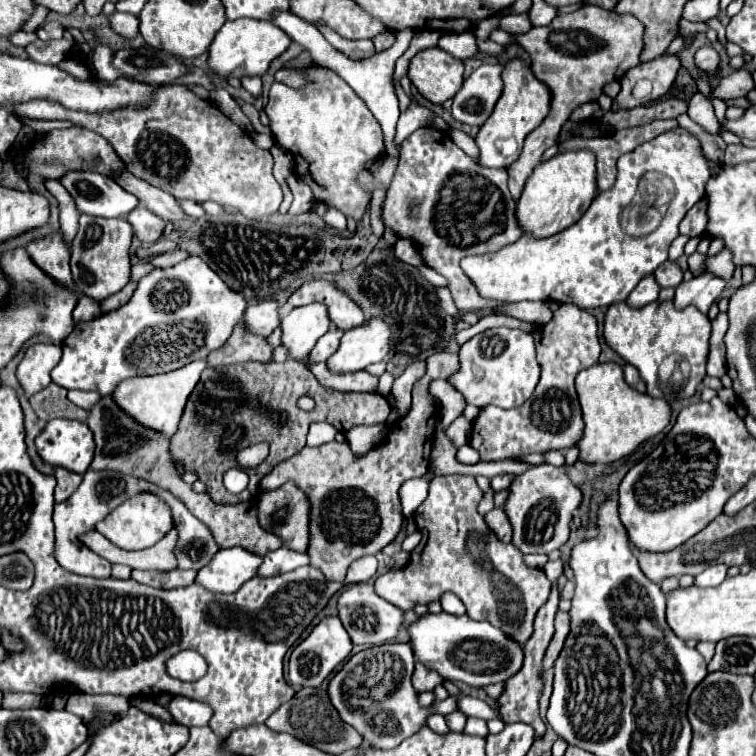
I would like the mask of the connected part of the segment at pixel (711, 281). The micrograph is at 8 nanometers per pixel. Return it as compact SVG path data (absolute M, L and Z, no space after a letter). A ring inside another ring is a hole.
M700 274L692 278L690 282L682 282L676 288L674 296L674 306L686 308L686 306L696 306L700 312L708 312L710 304L720 298L720 292L724 290L726 282L714 274Z

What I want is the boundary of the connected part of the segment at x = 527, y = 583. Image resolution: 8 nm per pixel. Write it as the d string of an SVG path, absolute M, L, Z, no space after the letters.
M436 476L430 482L428 498L414 512L414 520L418 530L422 532L420 544L412 550L410 562L402 570L388 570L386 574L374 580L374 590L380 598L398 606L400 610L408 610L414 604L428 604L432 600L440 600L442 592L452 590L466 606L466 612L472 620L488 620L492 626L500 628L518 644L526 644L532 636L532 622L538 608L548 598L552 582L546 578L544 570L528 568L522 560L522 552L514 544L502 544L494 532L486 526L484 518L476 512L476 506L482 498L482 490L478 488L474 476Z

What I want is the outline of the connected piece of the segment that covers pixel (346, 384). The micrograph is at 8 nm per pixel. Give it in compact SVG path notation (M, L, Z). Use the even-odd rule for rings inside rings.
M324 362L314 364L314 368L310 368L312 374L316 376L316 380L333 390L340 392L376 392L376 384L378 378L370 376L368 372L354 372L354 374L336 374L330 372L326 368Z

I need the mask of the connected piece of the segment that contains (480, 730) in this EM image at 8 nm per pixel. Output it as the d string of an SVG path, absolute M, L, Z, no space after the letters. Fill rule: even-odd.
M468 718L464 732L470 734L470 736L482 736L482 738L486 738L490 734L488 732L488 724L482 718Z

